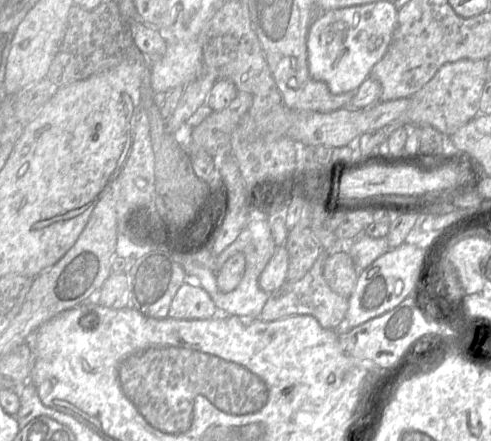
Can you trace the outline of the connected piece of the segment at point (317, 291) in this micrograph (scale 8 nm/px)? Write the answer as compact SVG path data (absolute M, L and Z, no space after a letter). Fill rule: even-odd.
M321 250L313 266L302 279L286 281L269 294L259 318L263 321L275 321L293 315L311 315L325 329L338 328L348 311L349 301L347 297L334 292L323 277L323 268L328 256L327 251Z

